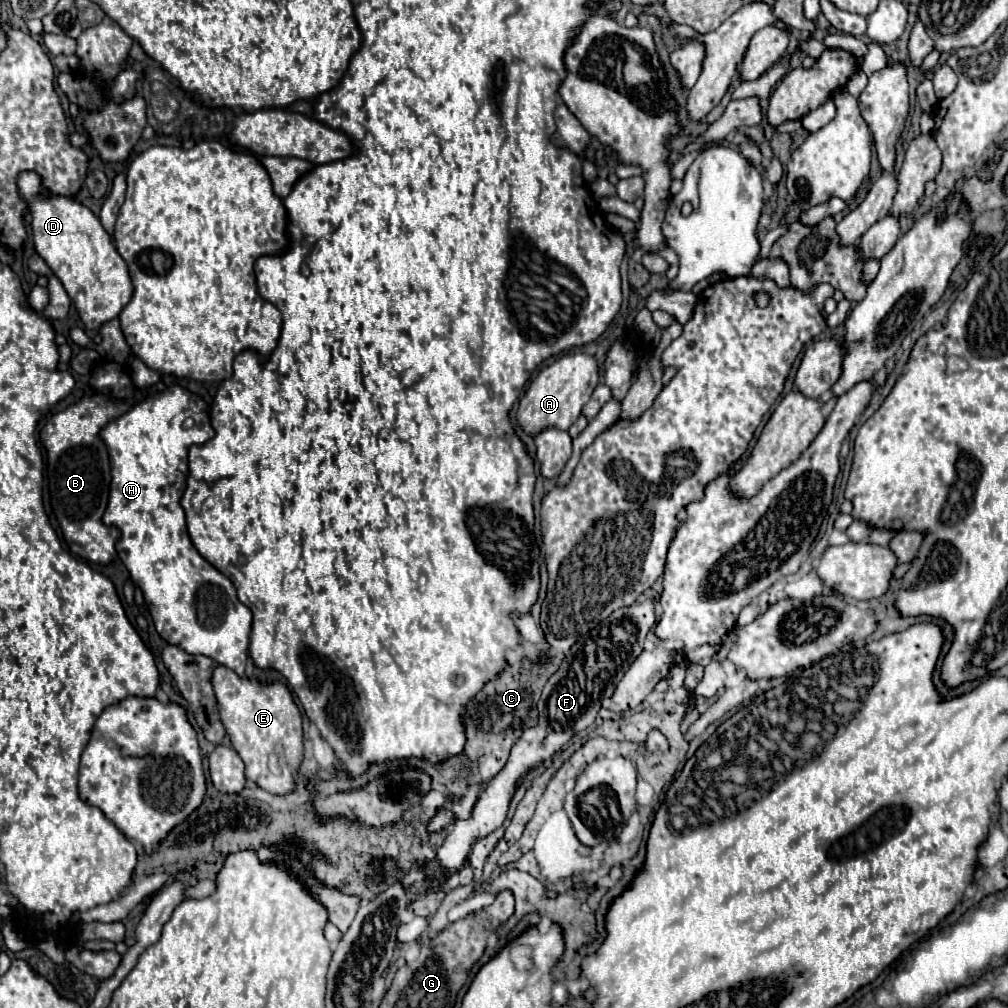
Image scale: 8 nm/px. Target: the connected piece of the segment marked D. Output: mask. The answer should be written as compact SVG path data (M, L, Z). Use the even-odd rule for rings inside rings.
M33 170L21 172L17 176L17 190L21 200L27 202L31 214L35 250L63 282L85 326L89 330L97 330L103 322L117 318L133 294L133 284L125 268L125 260L121 260L117 254L99 218L73 198L47 194L41 176Z

